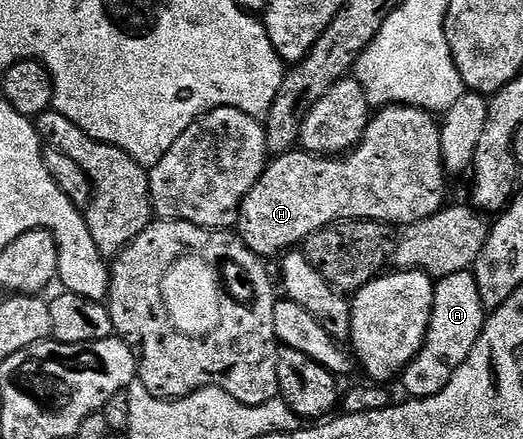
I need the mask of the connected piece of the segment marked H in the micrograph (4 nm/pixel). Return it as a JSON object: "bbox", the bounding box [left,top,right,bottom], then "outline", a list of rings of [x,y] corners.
{"bbox":[239,105,447,257],"outline":[[[400,105],[382,107],[370,118],[360,143],[344,157],[313,155],[310,151],[304,149],[294,149],[288,151],[285,155],[276,156],[269,166],[265,168],[263,177],[259,177],[255,189],[251,189],[251,193],[247,193],[247,197],[243,201],[241,218],[239,220],[239,238],[257,255],[270,257],[269,255],[277,254],[277,256],[280,256],[282,253],[304,244],[305,239],[309,235],[315,234],[316,231],[323,229],[327,225],[339,223],[342,219],[371,219],[374,223],[388,223],[390,225],[398,225],[397,223],[408,225],[415,221],[423,221],[446,206],[445,182],[447,182],[447,176],[445,174],[445,166],[441,163],[441,129],[438,120],[430,112],[418,107],[403,107]]]}

